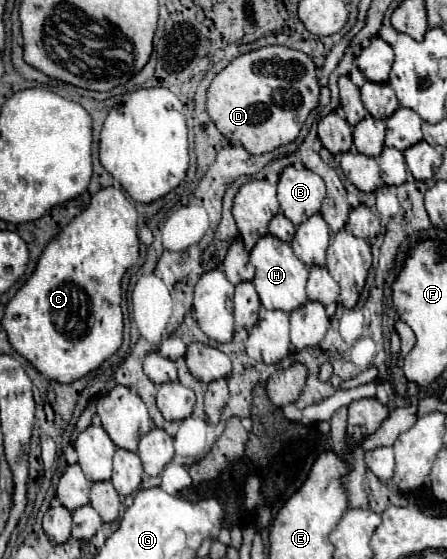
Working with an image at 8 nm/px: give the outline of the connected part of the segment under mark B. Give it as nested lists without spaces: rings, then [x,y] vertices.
[[[287,166],[279,176],[277,194],[281,212],[293,222],[293,226],[299,226],[319,212],[325,198],[325,182],[307,168]]]

